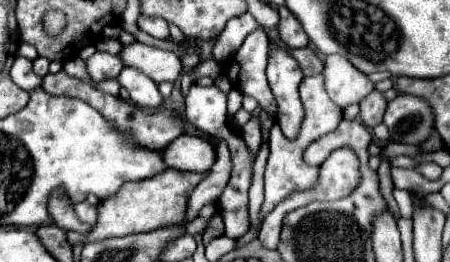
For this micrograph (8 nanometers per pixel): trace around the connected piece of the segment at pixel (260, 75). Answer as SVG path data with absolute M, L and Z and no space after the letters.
M261 28L253 30L243 40L241 48L233 54L227 74L243 94L253 96L263 110L269 110L275 114L277 104L273 100L271 88L267 88L267 78L265 78L267 50L269 50L267 34Z

